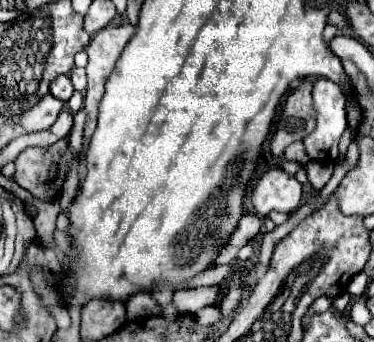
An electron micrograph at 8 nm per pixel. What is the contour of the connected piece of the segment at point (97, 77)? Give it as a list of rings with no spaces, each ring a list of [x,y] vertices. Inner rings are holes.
[[[107,25],[103,27],[87,45],[87,93],[85,93],[85,109],[87,109],[87,123],[85,123],[85,135],[83,135],[83,147],[89,147],[91,135],[97,127],[97,115],[99,115],[99,103],[103,99],[103,85],[107,77],[115,69],[115,61],[121,57],[125,45],[135,35],[135,27],[125,25]]]

